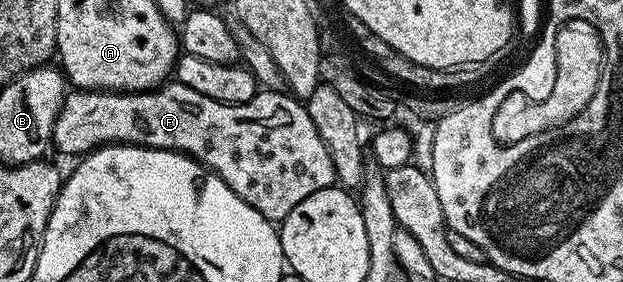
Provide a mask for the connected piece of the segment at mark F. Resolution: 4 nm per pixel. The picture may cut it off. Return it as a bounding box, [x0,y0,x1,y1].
[51,81,337,221]

